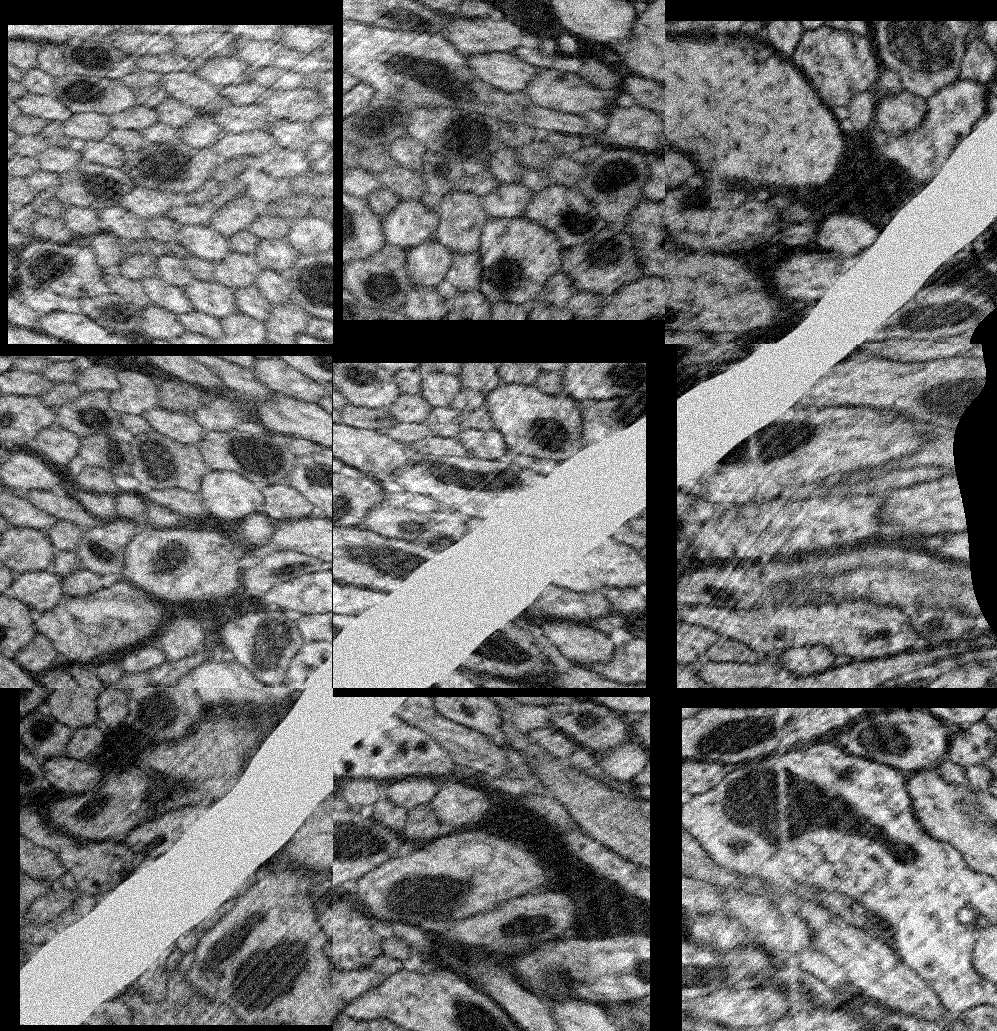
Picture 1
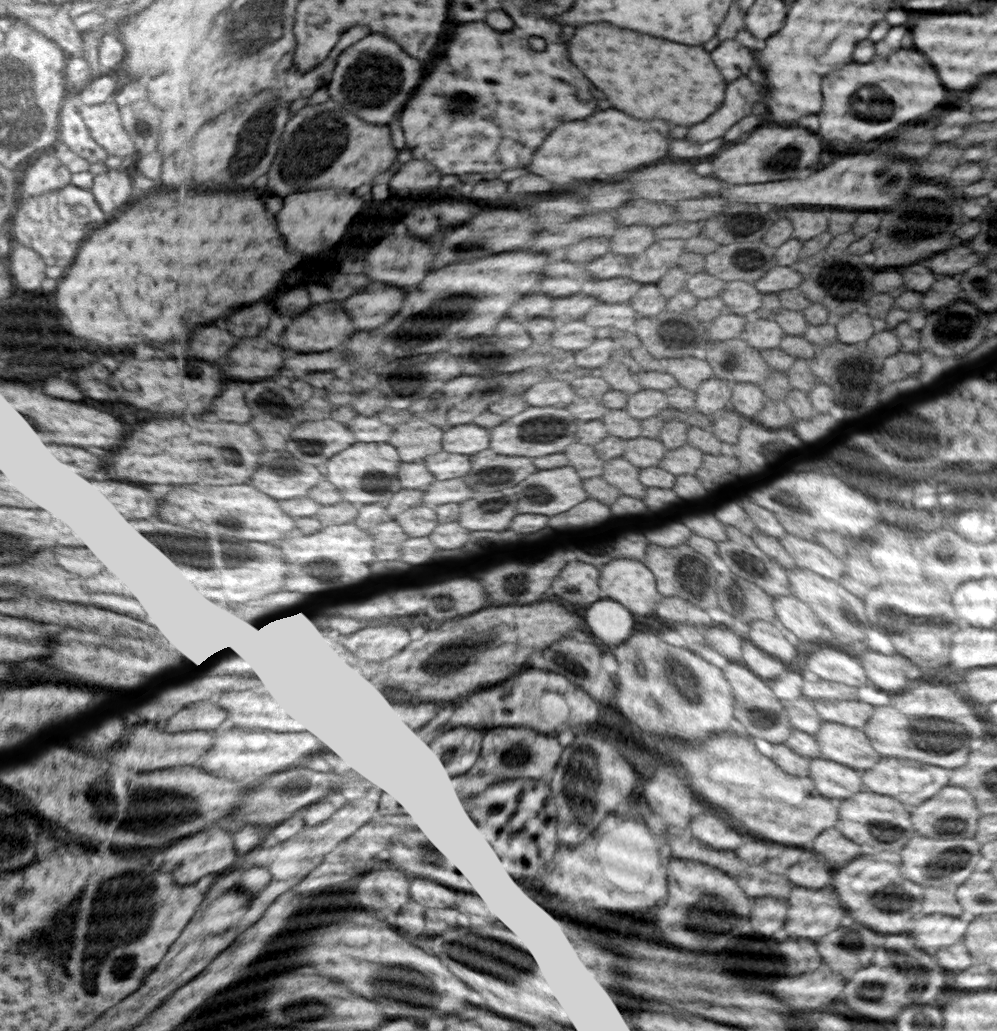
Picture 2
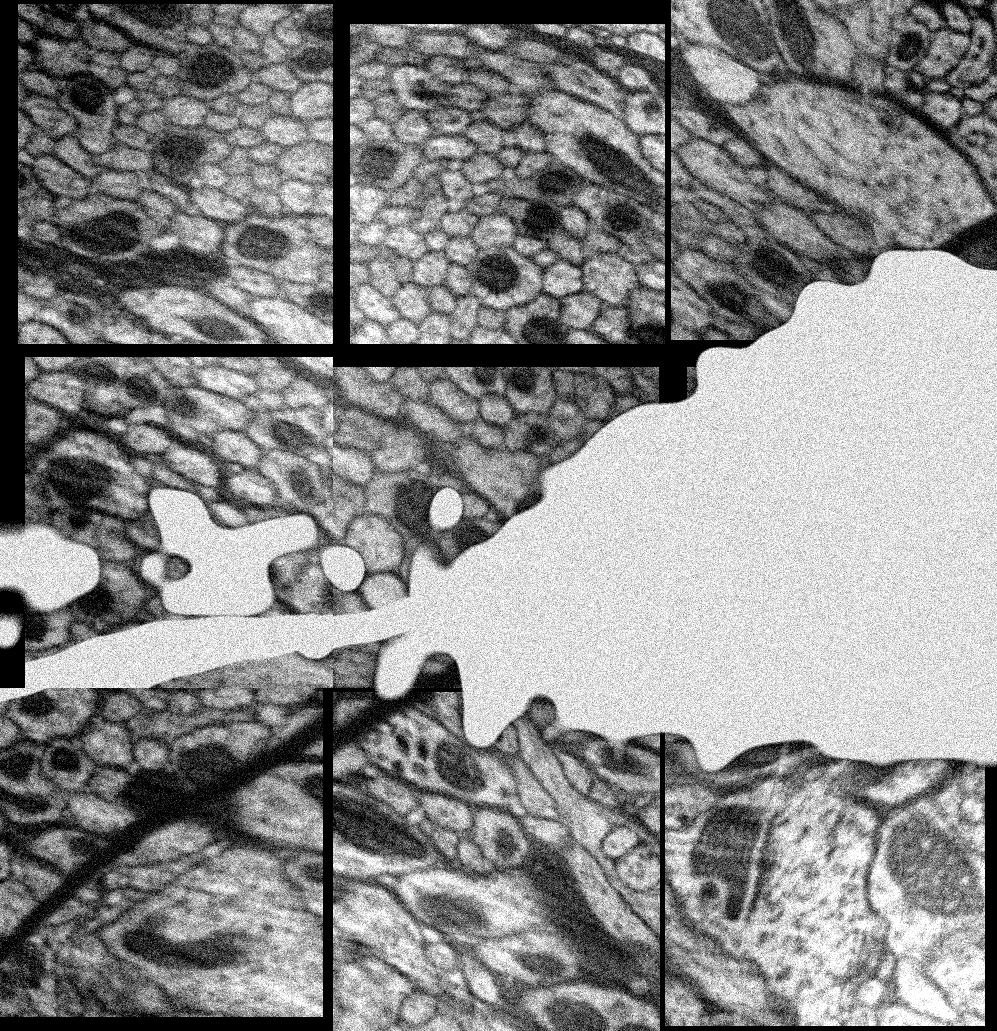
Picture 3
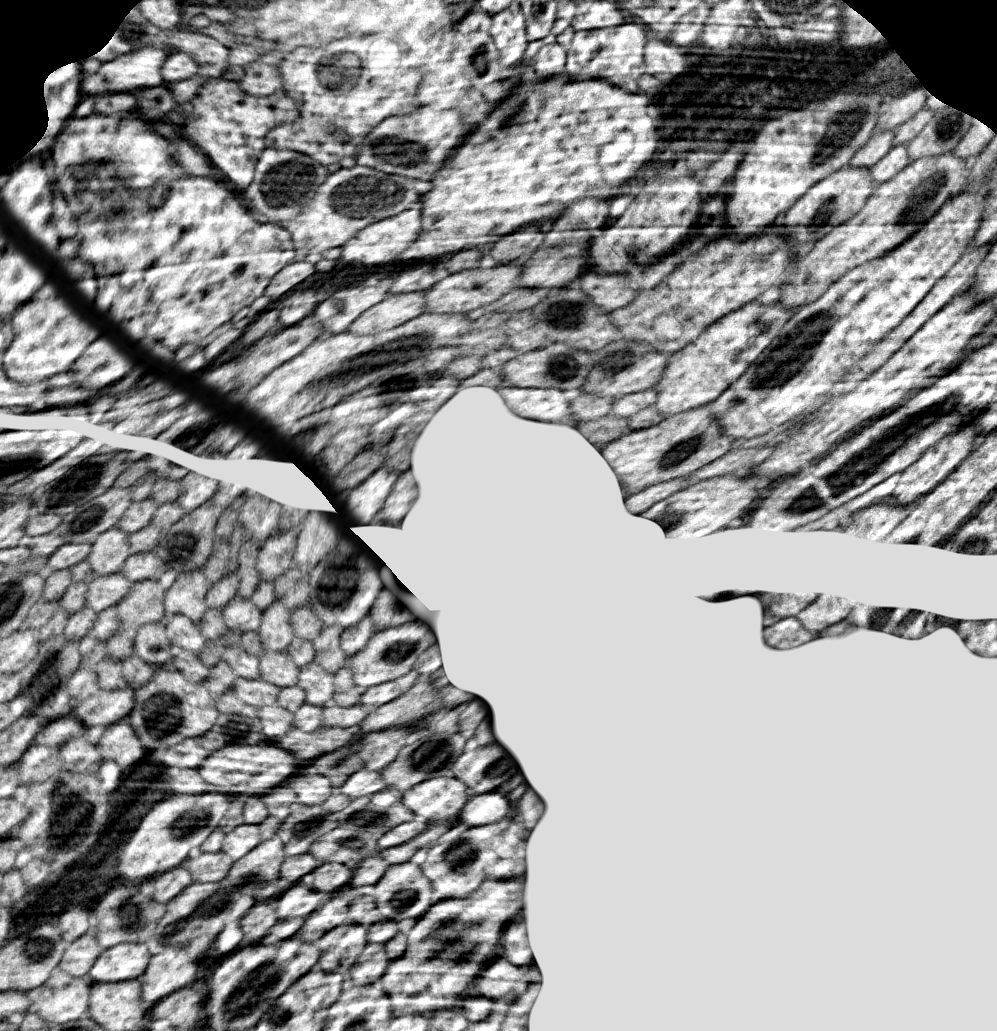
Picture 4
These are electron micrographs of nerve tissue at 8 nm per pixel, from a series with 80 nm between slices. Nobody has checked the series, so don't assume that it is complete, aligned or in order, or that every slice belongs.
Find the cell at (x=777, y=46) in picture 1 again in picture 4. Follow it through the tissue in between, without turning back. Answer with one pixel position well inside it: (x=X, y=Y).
(x=550, y=60)

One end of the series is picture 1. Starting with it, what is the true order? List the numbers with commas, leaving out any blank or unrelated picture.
1, 2, 3, 4

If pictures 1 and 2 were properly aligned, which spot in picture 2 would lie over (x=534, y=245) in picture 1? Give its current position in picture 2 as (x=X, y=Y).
(x=354, y=462)

